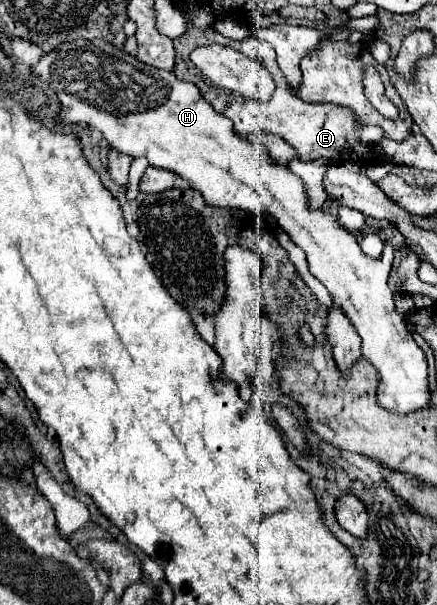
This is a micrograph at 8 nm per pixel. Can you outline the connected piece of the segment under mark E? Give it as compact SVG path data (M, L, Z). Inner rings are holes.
M188 25L188 33L174 39L174 49L176 49L176 67L174 67L174 75L182 81L190 81L196 87L200 87L200 93L204 95L204 99L212 101L216 111L226 115L228 119L232 119L234 123L234 131L238 131L238 135L248 135L248 133L274 133L280 135L282 139L286 139L288 145L292 145L298 153L298 159L302 161L312 161L312 159L328 159L330 163L360 163L360 165L370 165L372 161L376 161L376 155L372 155L372 145L362 143L358 137L358 129L360 123L354 117L354 113L348 107L340 107L334 103L306 103L302 99L298 99L294 95L294 91L288 87L282 71L276 65L276 53L274 49L258 39L256 35L244 39L244 41L232 41L226 39L224 35L216 33L212 27L208 27L206 31L198 31L192 25ZM206 43L220 43L220 45L228 45L260 63L266 65L266 69L274 75L276 79L276 91L270 97L270 101L262 103L256 99L244 99L236 93L230 91L222 91L216 85L208 85L208 79L200 79L200 73L196 71L194 63L190 61L190 53Z

